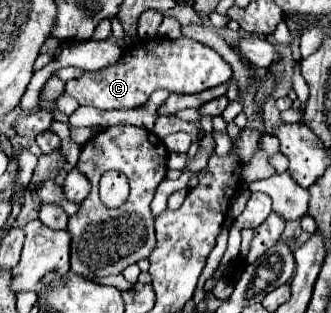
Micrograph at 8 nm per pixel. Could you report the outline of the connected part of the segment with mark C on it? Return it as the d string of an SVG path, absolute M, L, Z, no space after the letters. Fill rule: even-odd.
M155 37L125 49L121 59L113 65L107 65L99 71L83 71L81 77L67 81L65 93L77 99L79 105L91 105L97 109L131 109L143 105L157 89L191 95L227 83L231 73L231 65L227 65L227 61L215 49L199 41L187 37Z

